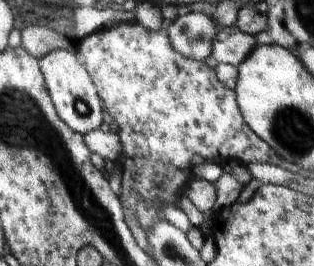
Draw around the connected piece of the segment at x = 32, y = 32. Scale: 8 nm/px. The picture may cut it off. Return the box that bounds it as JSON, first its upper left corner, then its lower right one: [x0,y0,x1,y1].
[20,27,78,60]

